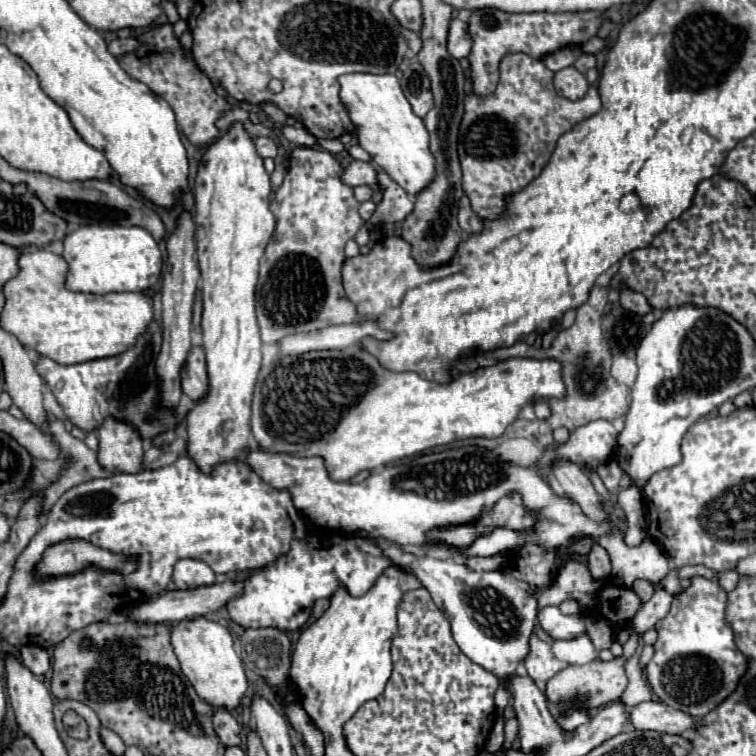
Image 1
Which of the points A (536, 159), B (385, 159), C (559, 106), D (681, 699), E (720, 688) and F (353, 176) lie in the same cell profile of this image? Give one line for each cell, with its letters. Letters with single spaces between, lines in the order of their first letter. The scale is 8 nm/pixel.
A C
B
D E
F

